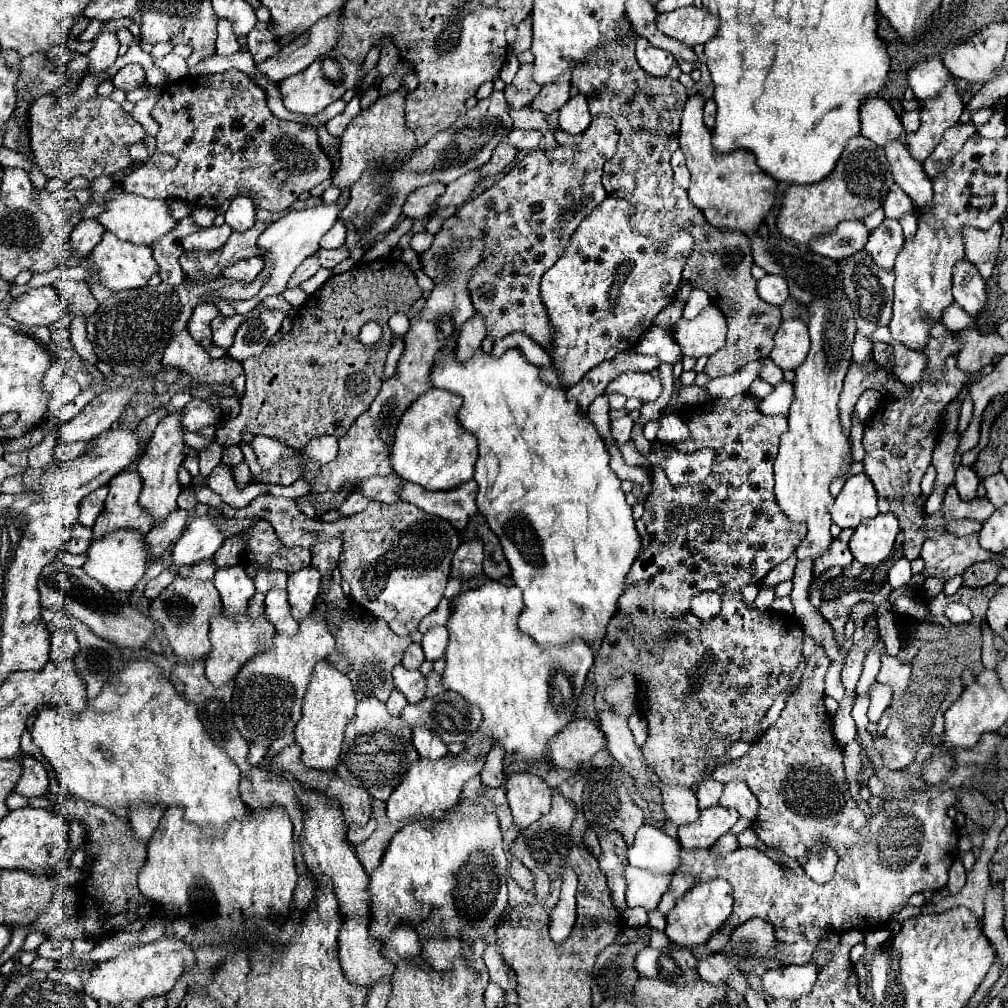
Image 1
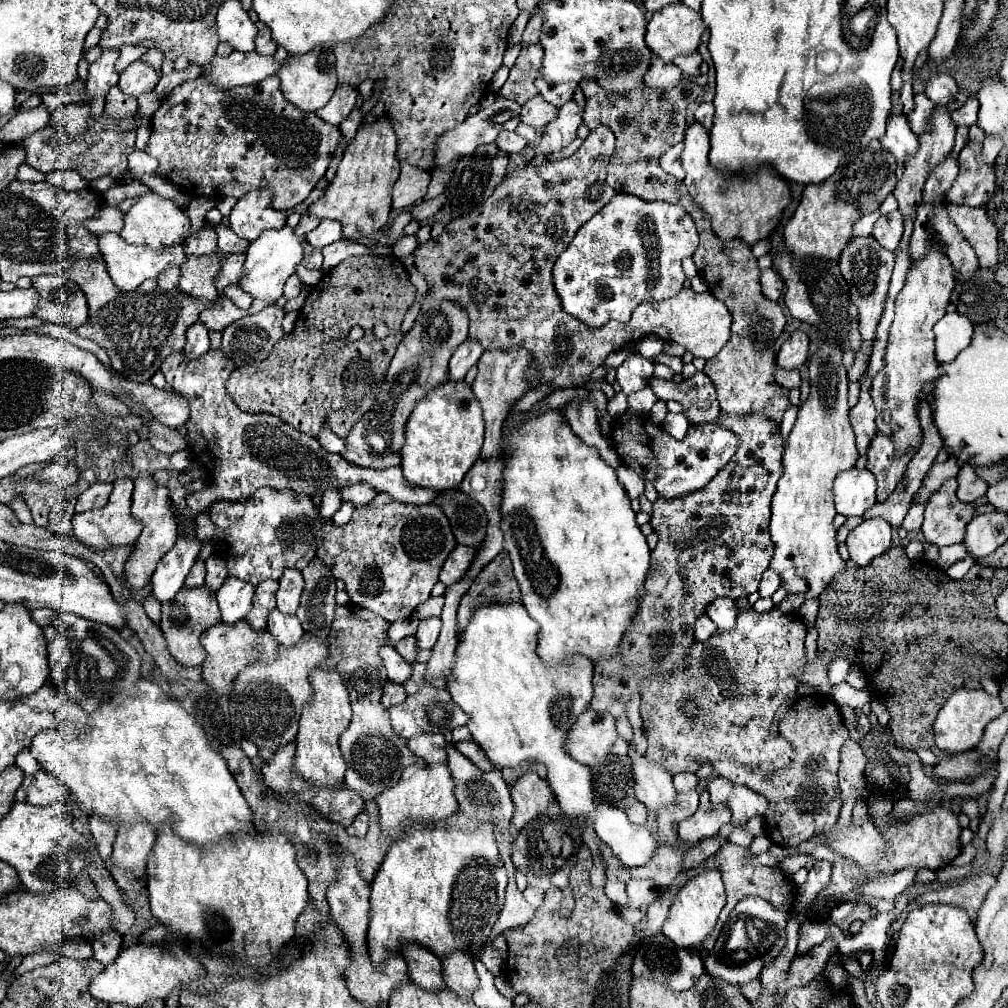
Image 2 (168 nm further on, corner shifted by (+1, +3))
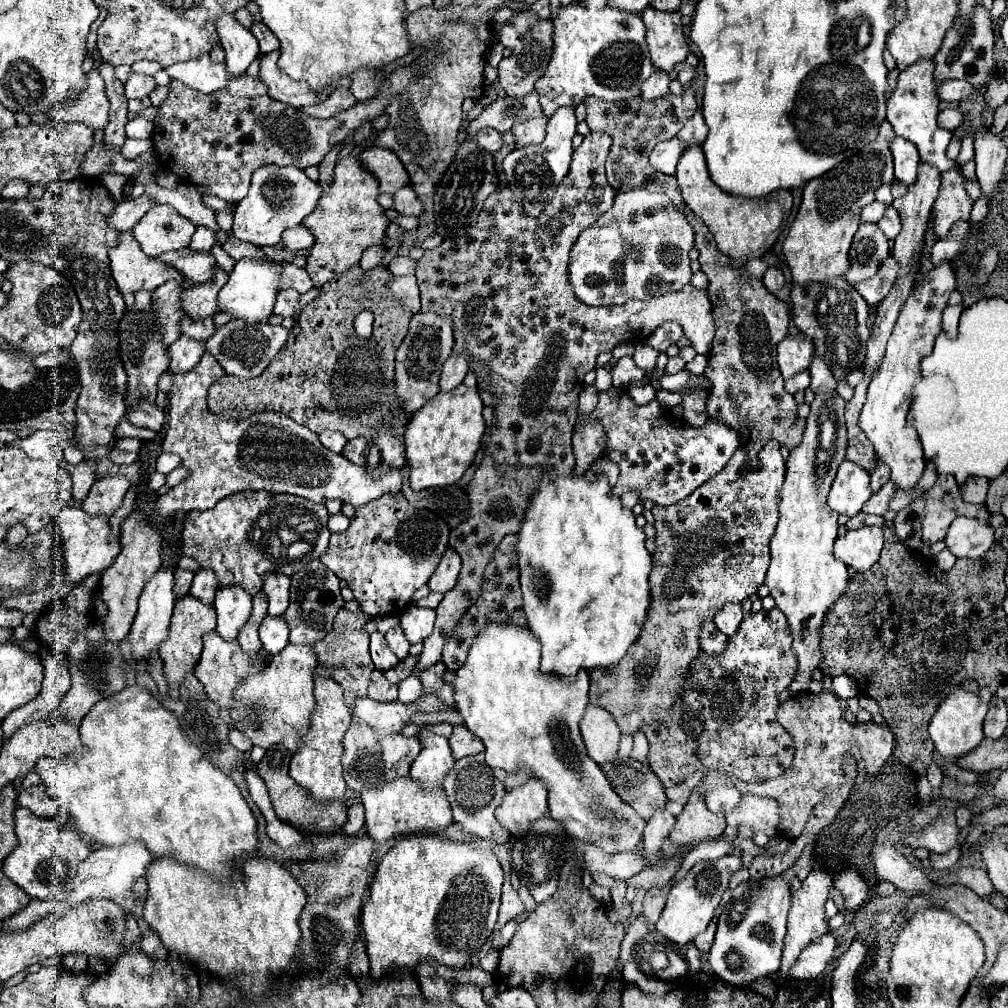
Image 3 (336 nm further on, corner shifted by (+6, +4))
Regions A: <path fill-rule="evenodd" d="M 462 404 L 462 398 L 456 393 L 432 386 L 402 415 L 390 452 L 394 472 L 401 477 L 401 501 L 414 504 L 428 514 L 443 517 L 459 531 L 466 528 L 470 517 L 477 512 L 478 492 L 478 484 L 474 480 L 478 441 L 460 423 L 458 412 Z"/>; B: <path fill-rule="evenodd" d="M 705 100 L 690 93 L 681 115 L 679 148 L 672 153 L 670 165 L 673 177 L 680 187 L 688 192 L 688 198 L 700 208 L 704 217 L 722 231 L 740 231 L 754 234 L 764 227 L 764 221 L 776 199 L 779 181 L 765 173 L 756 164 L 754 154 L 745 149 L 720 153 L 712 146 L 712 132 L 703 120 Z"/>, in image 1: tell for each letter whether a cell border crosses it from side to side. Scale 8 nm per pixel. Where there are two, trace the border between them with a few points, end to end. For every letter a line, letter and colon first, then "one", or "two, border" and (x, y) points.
A: two, border (473, 478), (446, 490), (428, 490), (411, 480), (401, 479)
B: two, border (679, 147), (683, 152), (685, 164), (690, 175), (687, 190)

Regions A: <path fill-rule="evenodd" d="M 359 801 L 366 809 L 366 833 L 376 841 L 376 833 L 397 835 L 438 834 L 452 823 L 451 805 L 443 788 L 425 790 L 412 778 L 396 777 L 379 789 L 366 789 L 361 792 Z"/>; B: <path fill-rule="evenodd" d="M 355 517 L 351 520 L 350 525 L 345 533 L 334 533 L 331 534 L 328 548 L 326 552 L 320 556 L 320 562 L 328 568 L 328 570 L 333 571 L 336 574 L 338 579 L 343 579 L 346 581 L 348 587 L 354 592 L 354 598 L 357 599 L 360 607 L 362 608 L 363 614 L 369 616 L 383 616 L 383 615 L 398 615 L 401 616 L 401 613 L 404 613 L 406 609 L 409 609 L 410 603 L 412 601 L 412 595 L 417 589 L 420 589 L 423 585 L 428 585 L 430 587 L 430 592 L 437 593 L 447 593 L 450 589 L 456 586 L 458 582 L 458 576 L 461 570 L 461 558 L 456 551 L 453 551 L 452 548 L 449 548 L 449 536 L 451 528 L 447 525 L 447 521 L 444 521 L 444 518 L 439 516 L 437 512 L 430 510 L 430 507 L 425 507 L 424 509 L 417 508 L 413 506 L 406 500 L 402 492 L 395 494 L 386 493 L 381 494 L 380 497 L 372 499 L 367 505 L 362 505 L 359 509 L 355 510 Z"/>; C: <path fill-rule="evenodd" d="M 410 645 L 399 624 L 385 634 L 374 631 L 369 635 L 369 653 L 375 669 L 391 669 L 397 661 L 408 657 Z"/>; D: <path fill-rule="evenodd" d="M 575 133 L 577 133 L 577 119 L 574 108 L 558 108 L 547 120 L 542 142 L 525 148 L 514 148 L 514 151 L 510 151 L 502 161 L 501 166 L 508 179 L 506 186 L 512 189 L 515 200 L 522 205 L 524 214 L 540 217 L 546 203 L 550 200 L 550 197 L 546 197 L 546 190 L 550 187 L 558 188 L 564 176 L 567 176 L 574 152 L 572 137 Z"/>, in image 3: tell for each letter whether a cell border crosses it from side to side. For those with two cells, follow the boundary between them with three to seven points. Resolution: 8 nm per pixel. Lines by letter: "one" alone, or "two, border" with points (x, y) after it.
A: one
B: two, border (448, 547), (439, 559), (439, 563), (429, 577), (427, 584)
C: two, border (385, 634), (384, 638), (387, 645), (398, 660)
D: one

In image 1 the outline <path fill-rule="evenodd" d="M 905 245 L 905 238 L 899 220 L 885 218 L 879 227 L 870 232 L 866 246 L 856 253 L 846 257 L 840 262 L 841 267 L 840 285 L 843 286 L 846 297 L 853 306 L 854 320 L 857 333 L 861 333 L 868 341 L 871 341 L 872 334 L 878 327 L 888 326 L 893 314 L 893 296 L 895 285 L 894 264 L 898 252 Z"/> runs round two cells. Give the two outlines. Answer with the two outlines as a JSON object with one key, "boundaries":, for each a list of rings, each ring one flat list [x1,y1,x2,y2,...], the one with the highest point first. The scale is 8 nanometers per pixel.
{"boundaries":[[[885,218,879,227,870,232,863,249,879,268,890,270,904,245,905,238,899,220]],[[865,249,846,257,840,262,840,285,853,306,857,333,861,333,868,341,878,327,888,326,893,314,893,296,895,285,894,268,879,268]]]}

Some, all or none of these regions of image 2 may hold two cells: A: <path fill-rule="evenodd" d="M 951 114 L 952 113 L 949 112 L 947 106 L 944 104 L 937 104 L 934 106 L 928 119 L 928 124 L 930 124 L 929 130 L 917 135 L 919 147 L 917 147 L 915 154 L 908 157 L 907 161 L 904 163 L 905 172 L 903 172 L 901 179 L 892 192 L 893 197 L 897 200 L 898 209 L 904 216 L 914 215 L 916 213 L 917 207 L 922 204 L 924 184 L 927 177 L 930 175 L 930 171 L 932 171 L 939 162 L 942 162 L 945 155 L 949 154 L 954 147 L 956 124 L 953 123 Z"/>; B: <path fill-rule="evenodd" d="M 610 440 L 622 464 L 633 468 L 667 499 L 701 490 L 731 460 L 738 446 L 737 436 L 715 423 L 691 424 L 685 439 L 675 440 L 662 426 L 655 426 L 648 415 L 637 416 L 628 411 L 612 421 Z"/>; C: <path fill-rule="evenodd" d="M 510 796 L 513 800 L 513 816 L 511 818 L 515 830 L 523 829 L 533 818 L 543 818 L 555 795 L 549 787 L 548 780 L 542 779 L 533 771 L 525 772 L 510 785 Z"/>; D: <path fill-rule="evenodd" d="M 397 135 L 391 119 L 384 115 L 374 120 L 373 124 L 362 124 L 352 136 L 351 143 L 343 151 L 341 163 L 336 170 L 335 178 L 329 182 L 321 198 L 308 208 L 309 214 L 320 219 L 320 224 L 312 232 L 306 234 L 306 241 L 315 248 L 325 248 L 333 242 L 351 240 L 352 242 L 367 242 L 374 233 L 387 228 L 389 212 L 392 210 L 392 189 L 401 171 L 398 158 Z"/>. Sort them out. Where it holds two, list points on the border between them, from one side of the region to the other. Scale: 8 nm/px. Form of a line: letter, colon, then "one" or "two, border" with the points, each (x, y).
A: one
B: one
C: one
D: two, border (320, 220), (324, 218), (337, 219), (341, 223), (342, 236), (344, 238)

